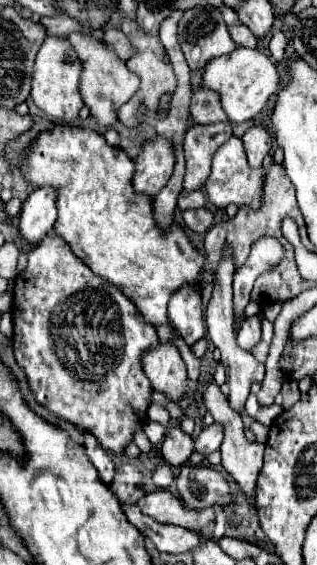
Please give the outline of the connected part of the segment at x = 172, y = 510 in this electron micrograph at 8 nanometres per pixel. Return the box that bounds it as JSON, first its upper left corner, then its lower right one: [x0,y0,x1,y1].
[138,490,216,530]

